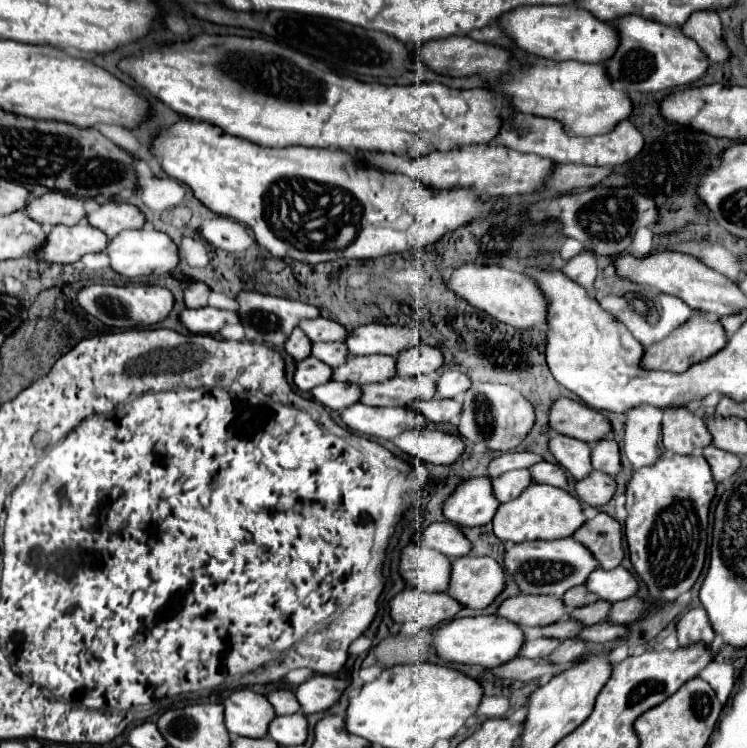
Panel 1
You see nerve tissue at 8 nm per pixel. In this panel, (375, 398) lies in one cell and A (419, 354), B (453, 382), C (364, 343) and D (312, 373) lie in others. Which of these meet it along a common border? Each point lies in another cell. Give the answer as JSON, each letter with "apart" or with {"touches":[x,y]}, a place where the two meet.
{"A":{"touches":[416,375]},"B":{"touches":[435,385]},"C":"apart","D":"apart"}

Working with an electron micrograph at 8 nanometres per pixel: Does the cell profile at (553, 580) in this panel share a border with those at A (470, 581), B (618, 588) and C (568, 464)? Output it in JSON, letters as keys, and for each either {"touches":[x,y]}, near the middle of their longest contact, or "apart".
{"A":{"touches":[504,571]},"B":{"touches":[588,575]},"C":"apart"}

